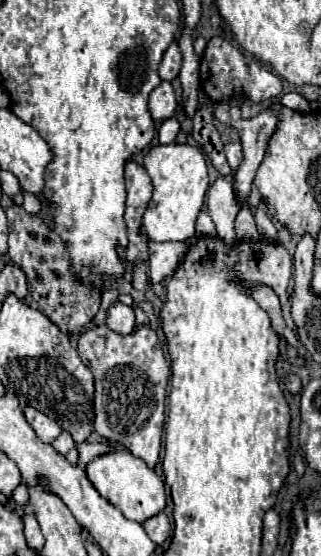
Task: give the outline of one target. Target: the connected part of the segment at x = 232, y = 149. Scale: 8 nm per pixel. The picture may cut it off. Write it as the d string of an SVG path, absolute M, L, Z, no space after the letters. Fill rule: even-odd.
M227 143L227 145L223 147L223 153L225 153L227 161L231 161L231 165L239 165L239 161L241 161L241 157L243 157L239 143Z

